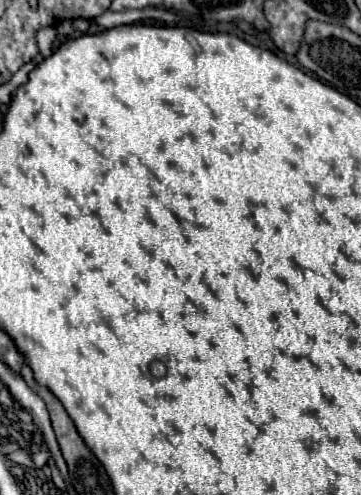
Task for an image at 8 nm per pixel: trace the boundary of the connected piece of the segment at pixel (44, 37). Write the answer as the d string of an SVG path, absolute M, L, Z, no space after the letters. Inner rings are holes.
M45 26L37 32L37 42L39 42L39 50L43 56L49 56L51 54L51 44L55 40L55 28L53 26Z

